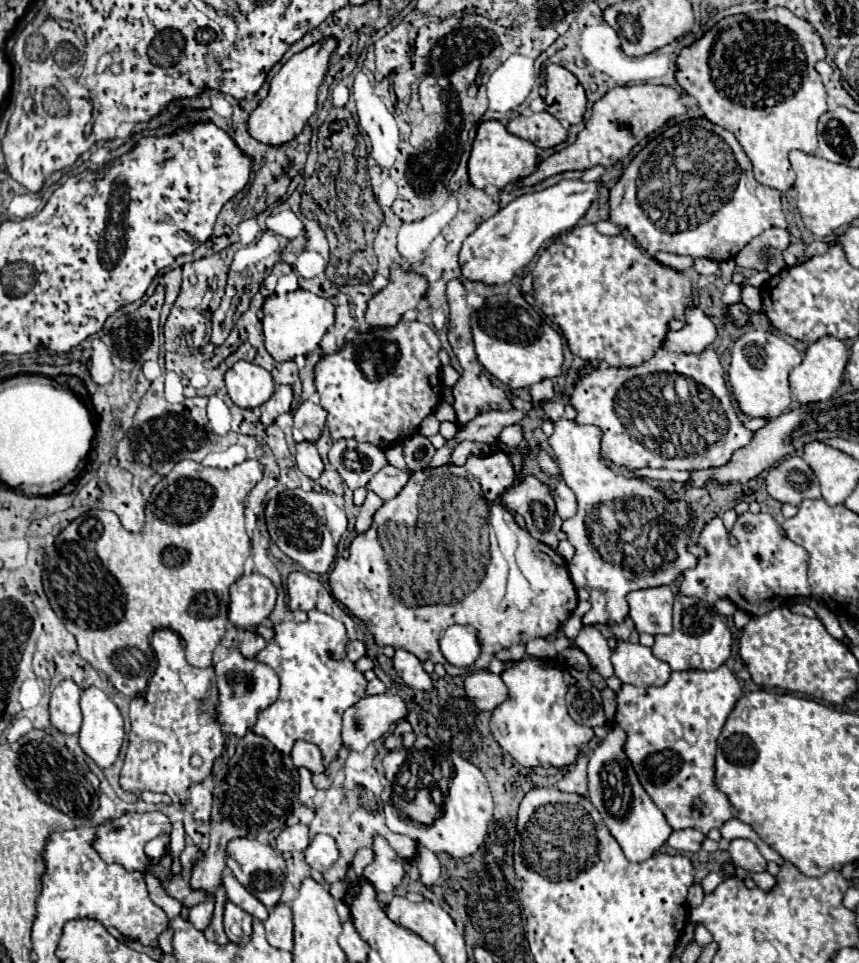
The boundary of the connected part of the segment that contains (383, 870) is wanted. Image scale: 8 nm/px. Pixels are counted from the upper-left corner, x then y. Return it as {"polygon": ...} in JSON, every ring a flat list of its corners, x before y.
{"polygon":[[380,836,374,838,372,850,376,858,370,866,364,868,364,880,368,880,376,888,376,892,392,892,402,882,404,862]]}

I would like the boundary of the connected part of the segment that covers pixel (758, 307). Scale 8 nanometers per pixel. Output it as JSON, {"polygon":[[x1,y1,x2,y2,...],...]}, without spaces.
{"polygon":[[742,286,742,302,752,310,752,312,762,312,762,302,760,302,760,290,752,286]]}

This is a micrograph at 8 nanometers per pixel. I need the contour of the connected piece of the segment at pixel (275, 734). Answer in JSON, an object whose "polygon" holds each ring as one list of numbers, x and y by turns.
{"polygon":[[310,610,304,624,294,620,276,624,274,638,256,654,256,660,274,668,280,678,280,696,258,714,252,732,270,740,284,756,290,756,294,744,304,740,320,748,324,766,336,760,342,748,342,712,366,696,368,684,364,674,356,670,356,664,346,658,346,642,344,624,320,610]]}

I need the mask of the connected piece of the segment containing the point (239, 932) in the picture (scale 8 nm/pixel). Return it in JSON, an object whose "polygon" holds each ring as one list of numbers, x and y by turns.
{"polygon":[[226,902,224,930,226,930,226,936,230,942,244,944,244,942,248,942,248,938,252,934,252,916,248,912,244,912,242,908,238,908,236,904]]}

